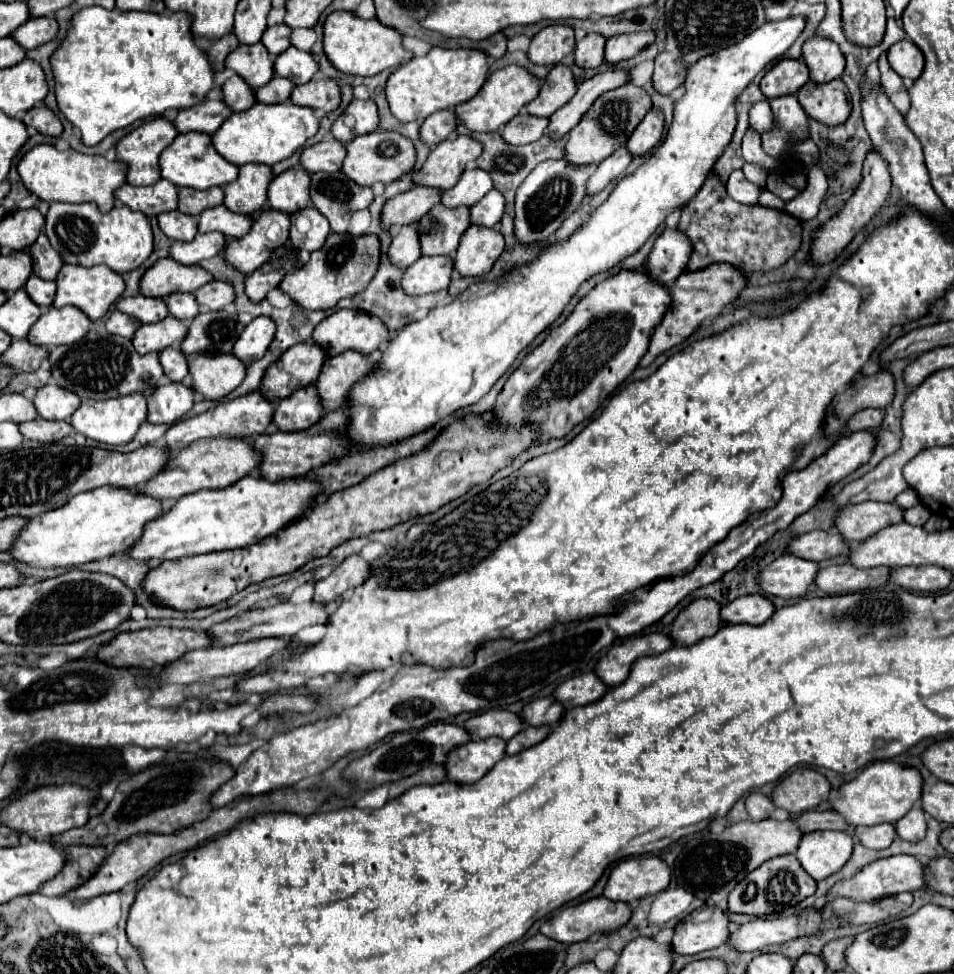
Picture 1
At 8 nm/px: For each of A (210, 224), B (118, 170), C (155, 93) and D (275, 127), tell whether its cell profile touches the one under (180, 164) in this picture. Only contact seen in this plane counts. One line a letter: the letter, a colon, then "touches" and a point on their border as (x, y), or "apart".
A: apart
B: apart
C: apart
D: touches (221, 155)

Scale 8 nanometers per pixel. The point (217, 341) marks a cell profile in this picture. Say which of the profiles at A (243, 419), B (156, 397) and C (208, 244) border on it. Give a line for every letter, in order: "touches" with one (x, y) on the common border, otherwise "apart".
A: apart
B: apart
C: apart

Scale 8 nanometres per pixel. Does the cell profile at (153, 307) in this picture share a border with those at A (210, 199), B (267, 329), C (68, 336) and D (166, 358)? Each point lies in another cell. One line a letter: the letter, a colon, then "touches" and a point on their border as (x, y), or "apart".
A: apart
B: apart
C: apart
D: apart

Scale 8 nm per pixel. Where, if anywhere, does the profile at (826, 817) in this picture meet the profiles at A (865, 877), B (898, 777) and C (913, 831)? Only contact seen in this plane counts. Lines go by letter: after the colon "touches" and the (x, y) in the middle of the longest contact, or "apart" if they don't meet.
A: apart
B: touches (839, 815)
C: apart

